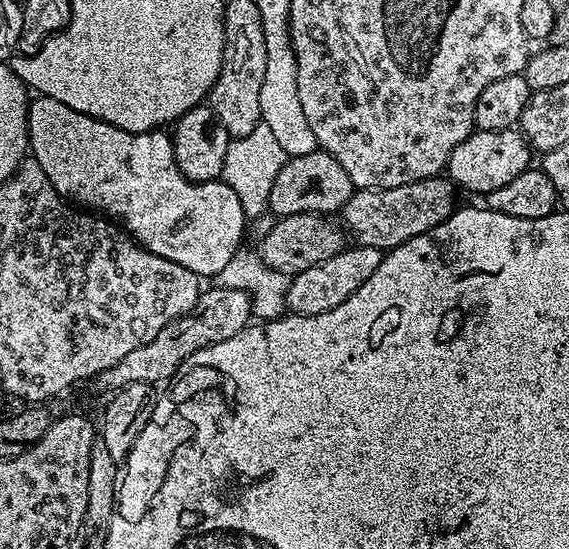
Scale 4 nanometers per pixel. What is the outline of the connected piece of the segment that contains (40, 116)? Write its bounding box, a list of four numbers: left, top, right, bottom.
[27,96,249,279]

